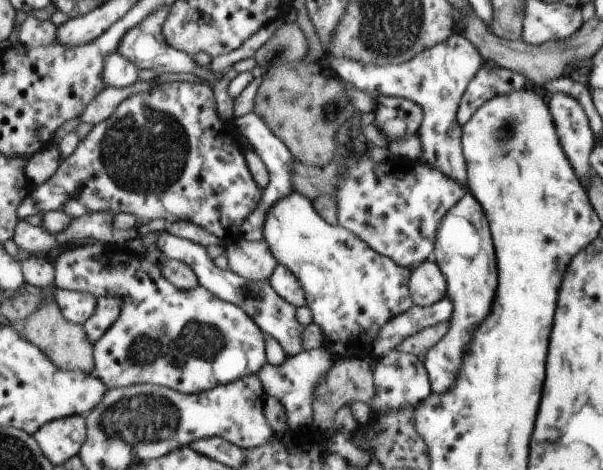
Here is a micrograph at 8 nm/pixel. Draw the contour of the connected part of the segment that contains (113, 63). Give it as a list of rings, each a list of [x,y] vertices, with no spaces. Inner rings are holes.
[[[118,52],[107,59],[103,78],[106,87],[129,88],[141,80],[140,73],[141,69],[133,61]]]

